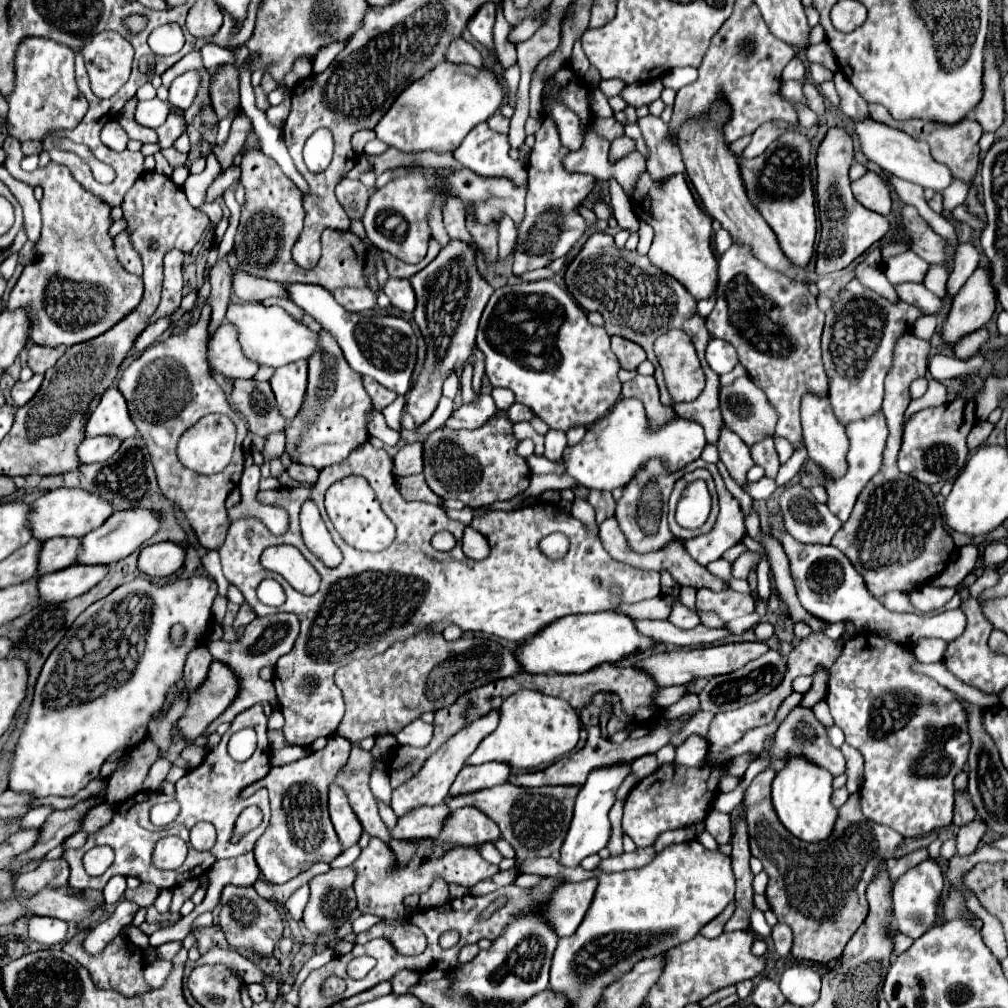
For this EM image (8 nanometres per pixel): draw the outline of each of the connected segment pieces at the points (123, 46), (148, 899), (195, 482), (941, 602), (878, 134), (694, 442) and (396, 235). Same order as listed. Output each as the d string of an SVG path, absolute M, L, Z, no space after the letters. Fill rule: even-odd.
M99 32L81 48L89 68L91 90L99 98L111 98L129 78L133 48L117 32Z
M141 884L135 890L127 890L125 892L125 898L137 902L139 906L151 906L155 902L155 896L157 894L159 894L159 888L157 886L153 886L153 884Z
M204 305L197 324L187 326L179 334L149 346L137 360L133 360L133 364L123 372L123 378L119 380L119 390L127 400L131 418L139 434L147 442L161 492L185 512L199 542L205 548L215 550L217 546L221 546L229 530L225 498L239 484L243 474L243 440L247 436L247 424L243 424L243 418L229 406L223 390L211 376L207 364L207 324L209 308ZM211 412L227 414L233 420L233 424L237 426L237 448L223 472L201 476L179 462L177 442L185 430L195 426L199 418Z
M923 586L921 590L909 592L911 602L921 612L933 612L943 608L953 596L957 594L957 588L943 588L943 586Z
M873 120L855 122L855 132L859 134L863 154L869 160L873 160L875 164L879 164L881 168L889 170L891 174L897 174L899 178L905 178L905 180L919 184L923 188L931 188L935 192L943 192L953 182L949 168L945 164L939 164L937 160L933 160L933 156L929 154L929 146L925 142L913 140L909 134L895 130L895 128L889 128L885 124L873 122Z
M621 398L605 418L587 428L585 438L577 446L565 448L563 458L567 474L579 484L595 490L613 490L617 486L623 488L645 464L645 460L657 456L669 466L669 470L681 470L685 464L701 456L705 444L701 424L677 416L665 426L651 428L641 402L635 398Z
M413 166L411 172L405 176L399 176L391 180L385 188L379 188L367 204L363 226L367 232L367 238L381 250L389 252L391 256L417 264L425 258L427 246L431 240L431 228L429 228L429 212L433 208L443 208L447 204L449 196L455 196L463 202L465 210L473 208L473 218L479 224L499 224L503 216L509 216L513 222L521 222L525 214L525 196L527 196L527 184L513 184L509 178L487 178L479 176L469 168L461 170L447 170L441 168L441 178L435 176L435 168L419 168Z

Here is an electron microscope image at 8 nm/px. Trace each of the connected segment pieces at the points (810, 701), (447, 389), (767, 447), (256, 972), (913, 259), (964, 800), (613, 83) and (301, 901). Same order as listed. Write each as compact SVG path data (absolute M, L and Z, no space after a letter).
M817 666L813 678L815 678L813 684L803 694L803 700L799 702L799 706L809 706L811 708L815 702L819 702L819 700L825 698L825 692L827 692L827 670L823 666Z
M453 372L453 374L445 380L445 384L443 384L443 396L455 398L457 392L459 392L459 376Z
M765 438L763 442L759 442L759 446L753 446L751 448L751 456L753 456L753 462L765 470L767 478L775 478L777 476L779 460L777 460L773 438Z
M213 948L205 956L201 956L195 962L186 962L188 967L197 967L205 964L223 964L227 966L235 976L239 976L243 982L261 982L265 974L247 958L243 958L235 950L223 950L223 948Z
M911 250L885 260L885 276L891 284L921 282L927 268L929 264L923 258L917 258L917 254L913 254Z
M957 794L953 824L955 826L967 826L973 820L975 820L975 810L973 810L973 804L969 804L969 796L967 794Z
M601 80L601 84L599 84L599 88L603 90L605 96L619 96L625 86L627 84L621 80Z
M305 884L305 886L301 886L301 888L287 900L287 910L289 910L291 918L302 920L303 910L305 910L307 902L309 902L309 886Z

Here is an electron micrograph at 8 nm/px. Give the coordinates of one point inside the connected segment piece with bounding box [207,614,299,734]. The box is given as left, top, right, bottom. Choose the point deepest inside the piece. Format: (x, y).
(265, 639)

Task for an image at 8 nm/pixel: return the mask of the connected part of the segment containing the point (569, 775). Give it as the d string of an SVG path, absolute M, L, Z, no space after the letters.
M591 726L589 728L587 744L579 752L575 752L571 756L565 756L565 758L553 762L551 766L547 766L543 770L535 770L535 772L527 772L527 774L511 774L507 782L513 784L513 786L567 786L567 784L583 784L591 770L605 768L605 766L617 766L617 764L627 764L629 766L633 760L637 760L637 758L641 758L645 754L655 754L659 748L663 748L669 742L669 736L671 736L669 728L657 726L645 738L637 738L637 740L629 738L623 744L613 744L613 742L601 738L599 726Z

